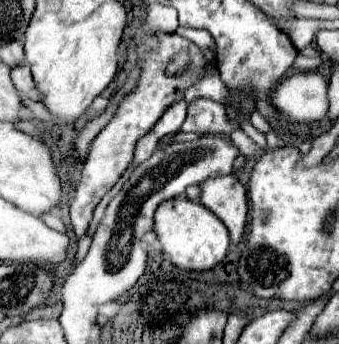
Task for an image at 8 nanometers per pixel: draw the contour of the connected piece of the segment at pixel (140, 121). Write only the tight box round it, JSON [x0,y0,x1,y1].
[70,34,204,240]

